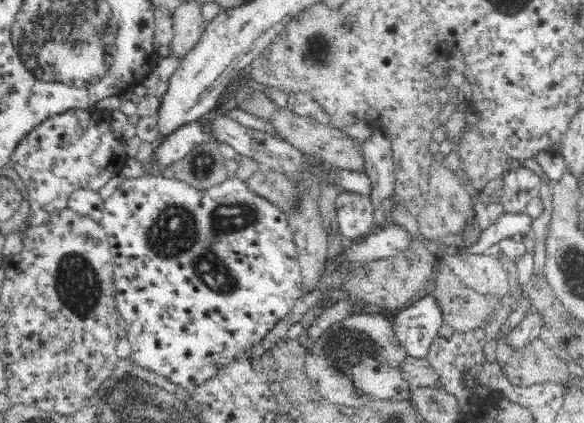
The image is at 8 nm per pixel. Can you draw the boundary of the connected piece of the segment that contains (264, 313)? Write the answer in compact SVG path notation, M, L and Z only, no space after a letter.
M238 174L205 190L197 189L178 179L169 180L162 175L126 178L123 184L104 200L103 218L99 224L107 231L108 243L111 244L113 282L117 288L116 310L124 320L125 335L133 362L138 368L149 369L188 391L213 379L225 365L243 360L245 352L259 344L267 333L273 330L275 324L291 312L295 302L307 289L307 285L303 283L302 266L293 242L293 233L288 226L288 217L281 209L270 204L267 197L254 194Z

